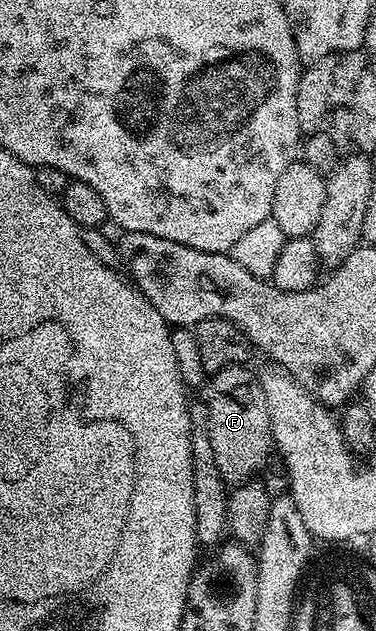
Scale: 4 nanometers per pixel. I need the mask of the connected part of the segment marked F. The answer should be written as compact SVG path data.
M239 365L237 367L225 367L219 371L213 372L208 379L208 388L210 387L210 396L204 399L204 404L207 409L206 422L208 424L208 432L211 437L212 450L216 455L216 464L217 468L220 469L220 475L223 478L223 481L227 485L237 485L241 483L246 483L250 480L253 480L258 470L265 465L266 462L270 459L270 451L272 455L272 448L274 447L274 434L270 431L270 418L268 417L268 405L266 404L266 398L264 397L264 389L260 385L258 380L258 375L255 372L250 372L251 368L246 365Z

